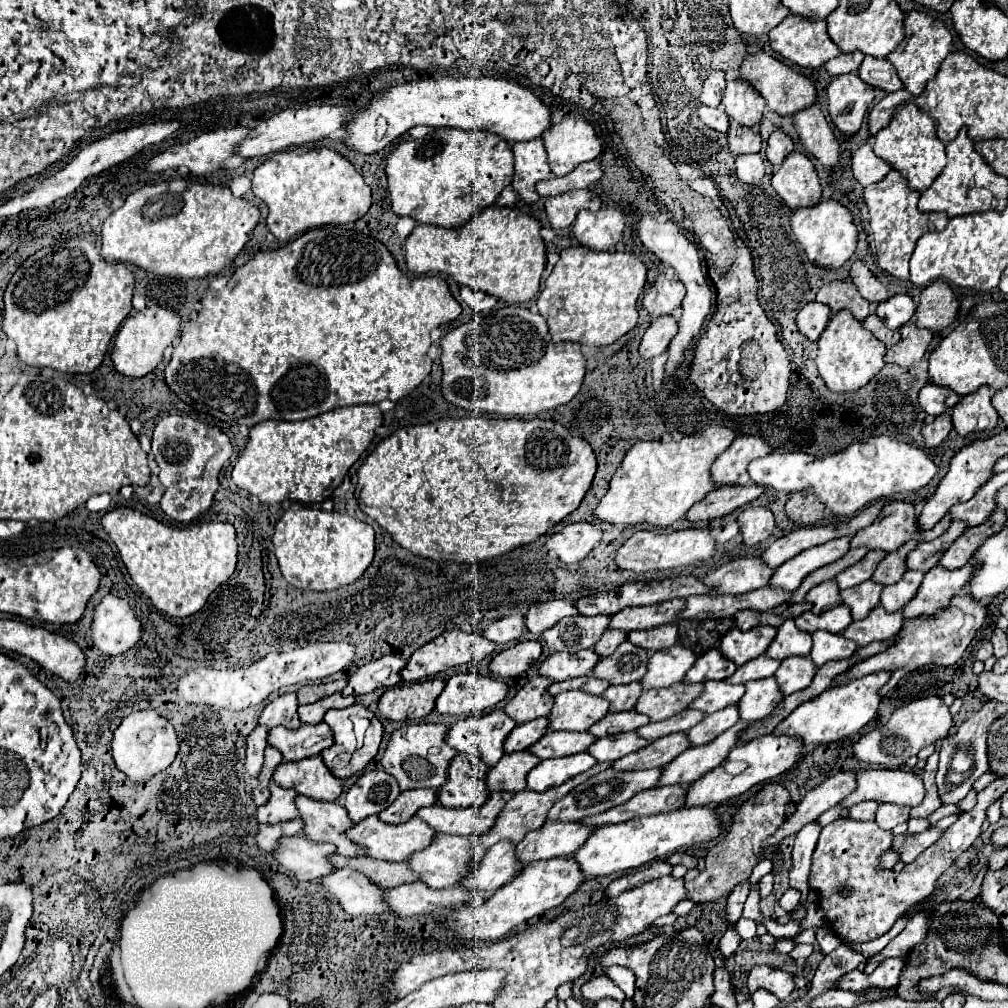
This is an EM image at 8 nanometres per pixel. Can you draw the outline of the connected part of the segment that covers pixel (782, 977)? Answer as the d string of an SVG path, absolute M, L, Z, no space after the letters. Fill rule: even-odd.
M763 964L763 966L753 966L747 978L747 988L749 992L755 992L757 988L765 988L773 992L777 998L785 1000L791 994L791 990L795 988L795 982L793 978L789 978L787 972Z

